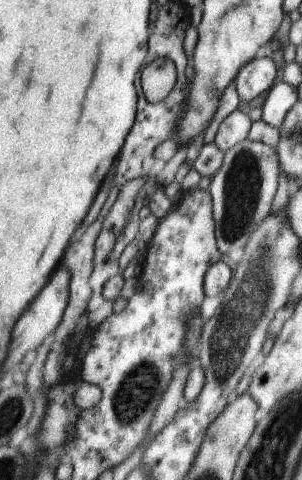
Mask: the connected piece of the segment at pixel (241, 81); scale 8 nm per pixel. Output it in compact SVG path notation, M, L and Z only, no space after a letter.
M256 56L237 74L236 90L239 98L254 100L268 92L278 80L277 74L277 64L270 57Z

